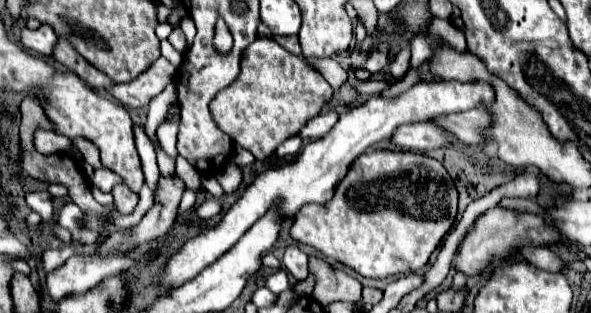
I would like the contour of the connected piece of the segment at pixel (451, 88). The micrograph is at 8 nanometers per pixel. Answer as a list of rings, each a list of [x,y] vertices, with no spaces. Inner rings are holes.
[[[417,82],[407,92],[403,92],[397,98],[381,98],[371,96],[363,106],[351,108],[345,114],[339,116],[339,122],[333,126],[333,130],[319,138],[309,142],[299,158],[291,164],[285,164],[275,170],[267,170],[259,174],[245,190],[243,198],[231,206],[231,210],[223,216],[223,220],[209,230],[203,230],[199,236],[185,242],[185,246],[167,260],[165,272],[159,276],[161,284],[169,288],[179,288],[183,282],[197,276],[205,266],[213,264],[217,258],[221,258],[227,250],[231,250],[239,238],[259,220],[265,216],[265,212],[273,206],[275,198],[283,198],[281,210],[287,216],[295,216],[295,212],[309,202],[327,204],[333,198],[335,188],[347,174],[351,162],[363,154],[371,146],[379,146],[387,142],[393,134],[393,130],[401,124],[411,122],[423,122],[439,114],[451,114],[451,112],[463,112],[471,110],[483,102],[493,100],[493,88],[485,82],[473,82],[473,84],[461,84],[461,82]]]

